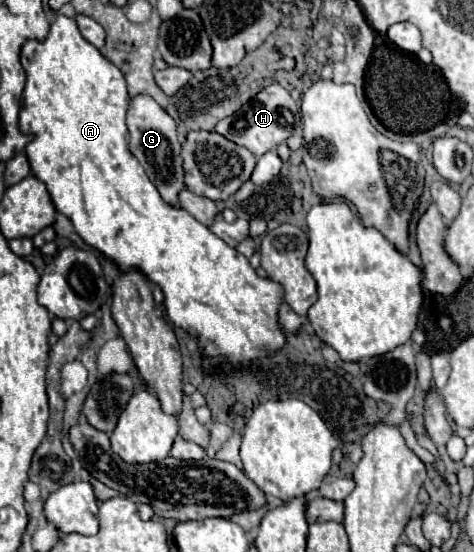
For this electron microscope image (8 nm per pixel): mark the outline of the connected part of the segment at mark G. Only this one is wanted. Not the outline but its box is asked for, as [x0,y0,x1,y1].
[127,95,185,205]

